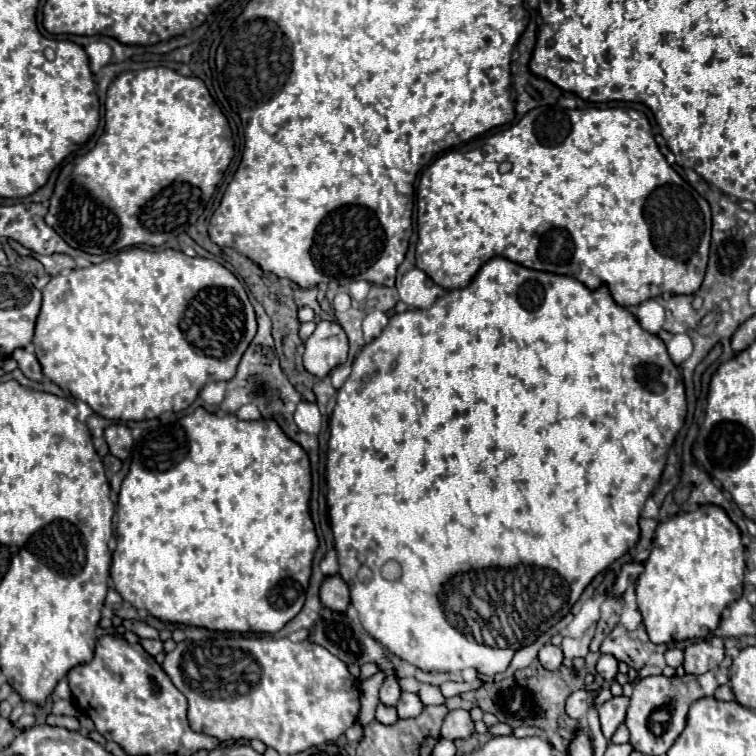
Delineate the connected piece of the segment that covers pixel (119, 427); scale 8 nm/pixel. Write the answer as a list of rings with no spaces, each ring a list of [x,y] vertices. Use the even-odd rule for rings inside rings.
[[[112,424],[112,426],[108,426],[104,436],[106,436],[106,442],[108,442],[108,448],[110,448],[112,456],[116,456],[120,460],[126,460],[130,456],[132,434],[130,434],[126,424]]]

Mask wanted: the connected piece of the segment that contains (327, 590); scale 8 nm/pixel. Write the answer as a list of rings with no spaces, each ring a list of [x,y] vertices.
[[[336,574],[328,576],[320,586],[320,600],[326,608],[346,612],[346,606],[350,604],[350,590],[348,584]]]

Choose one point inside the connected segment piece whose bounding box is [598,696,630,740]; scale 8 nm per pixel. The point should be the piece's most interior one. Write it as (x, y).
(612, 713)

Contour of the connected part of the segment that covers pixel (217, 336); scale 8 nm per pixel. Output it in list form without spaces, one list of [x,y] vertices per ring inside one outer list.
[[[128,248],[122,250],[112,258],[92,264],[88,268],[80,270],[66,270],[58,276],[54,276],[42,290],[42,310],[36,322],[36,334],[34,334],[34,346],[36,346],[36,358],[42,366],[42,372],[46,378],[50,378],[60,388],[68,390],[74,398],[86,402],[94,414],[106,418],[106,420],[152,420],[158,418],[162,412],[180,412],[186,410],[200,394],[200,390],[210,382],[228,382],[234,378],[238,362],[246,348],[250,346],[252,338],[256,334],[256,316],[254,308],[248,300],[248,294],[244,286],[238,282],[238,278],[226,270],[216,260],[208,258],[190,258],[184,252],[178,250],[160,250],[160,252],[142,250],[142,248]]]

